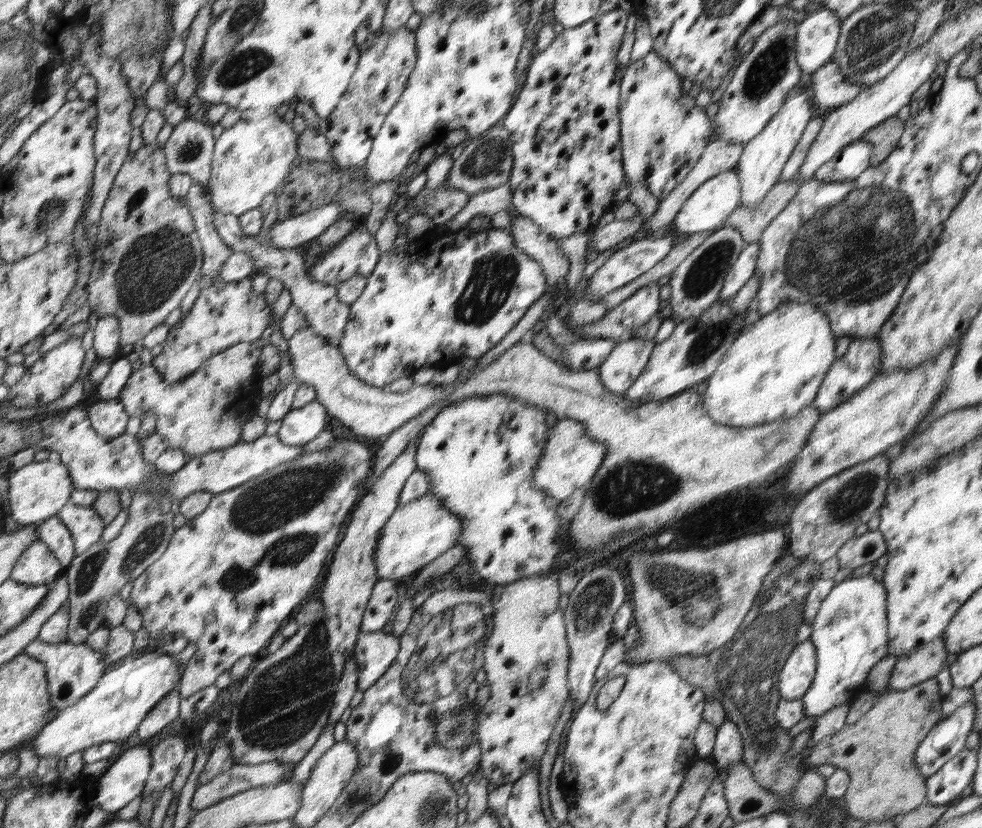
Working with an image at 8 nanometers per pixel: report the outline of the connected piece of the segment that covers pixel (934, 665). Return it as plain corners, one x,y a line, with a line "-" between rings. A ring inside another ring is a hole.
942,636
915,651
902,654
896,658
890,688
898,691
909,690
929,679
935,679
948,666
947,656
948,646

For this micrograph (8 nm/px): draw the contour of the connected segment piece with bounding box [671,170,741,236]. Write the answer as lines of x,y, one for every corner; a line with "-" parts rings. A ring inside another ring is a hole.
734,170
727,171
708,179
699,187
675,216
675,222
672,224
671,230
688,236
695,233
706,233
720,230
728,217
735,212
736,208
741,205
741,187
738,176

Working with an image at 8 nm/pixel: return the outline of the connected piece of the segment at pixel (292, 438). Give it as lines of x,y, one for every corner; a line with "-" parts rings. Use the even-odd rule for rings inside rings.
315,400
302,408
292,409
282,419
277,435
283,444
303,446
314,441
327,420
327,408

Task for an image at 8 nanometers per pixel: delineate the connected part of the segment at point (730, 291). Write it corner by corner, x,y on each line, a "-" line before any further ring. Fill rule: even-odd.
758,242
748,244
739,258
735,260
735,264
728,271
726,282
723,284
723,292
719,296
720,301
732,300
746,282
753,277
760,247

